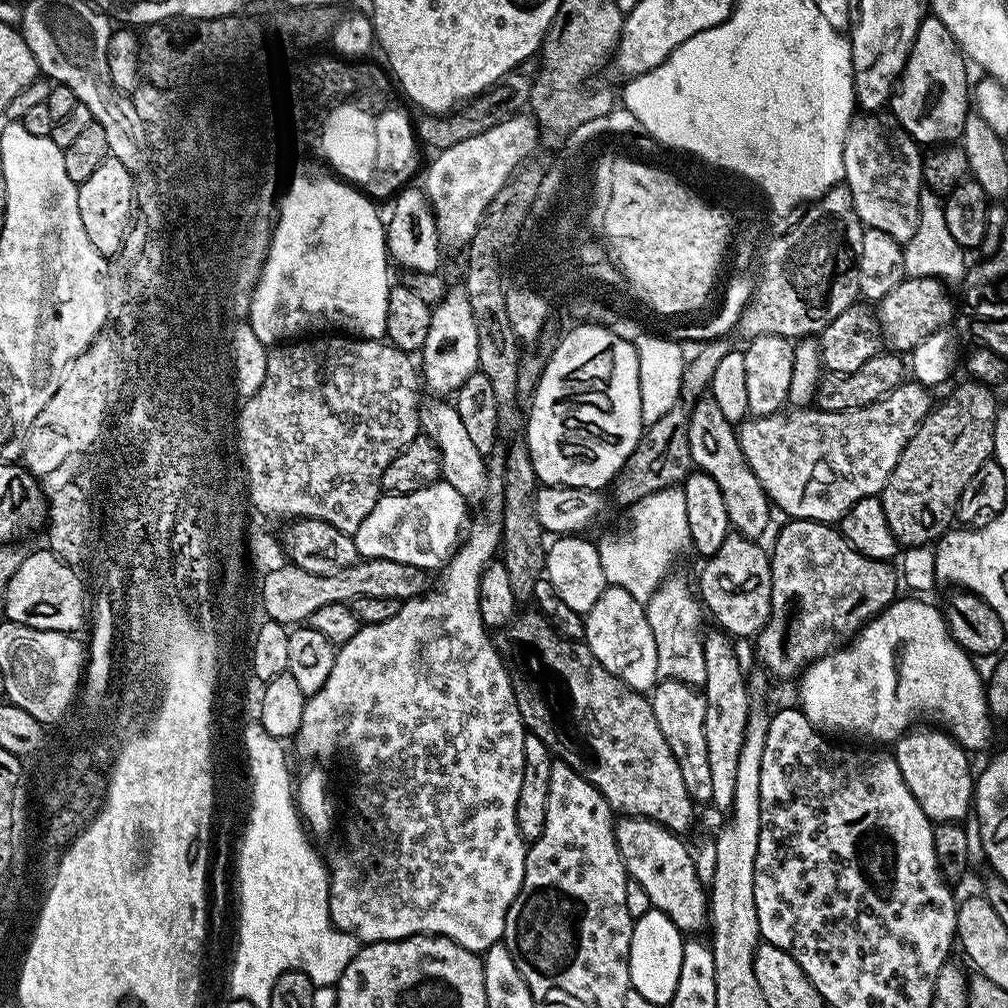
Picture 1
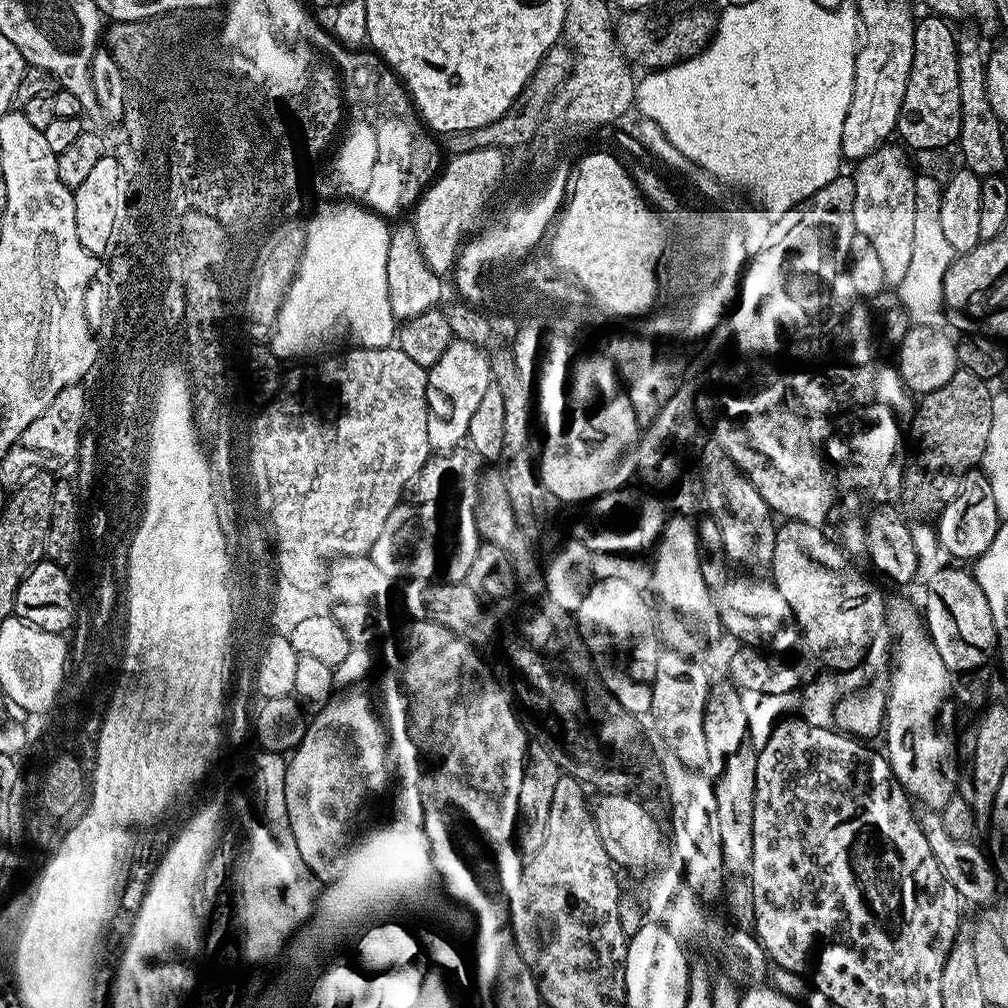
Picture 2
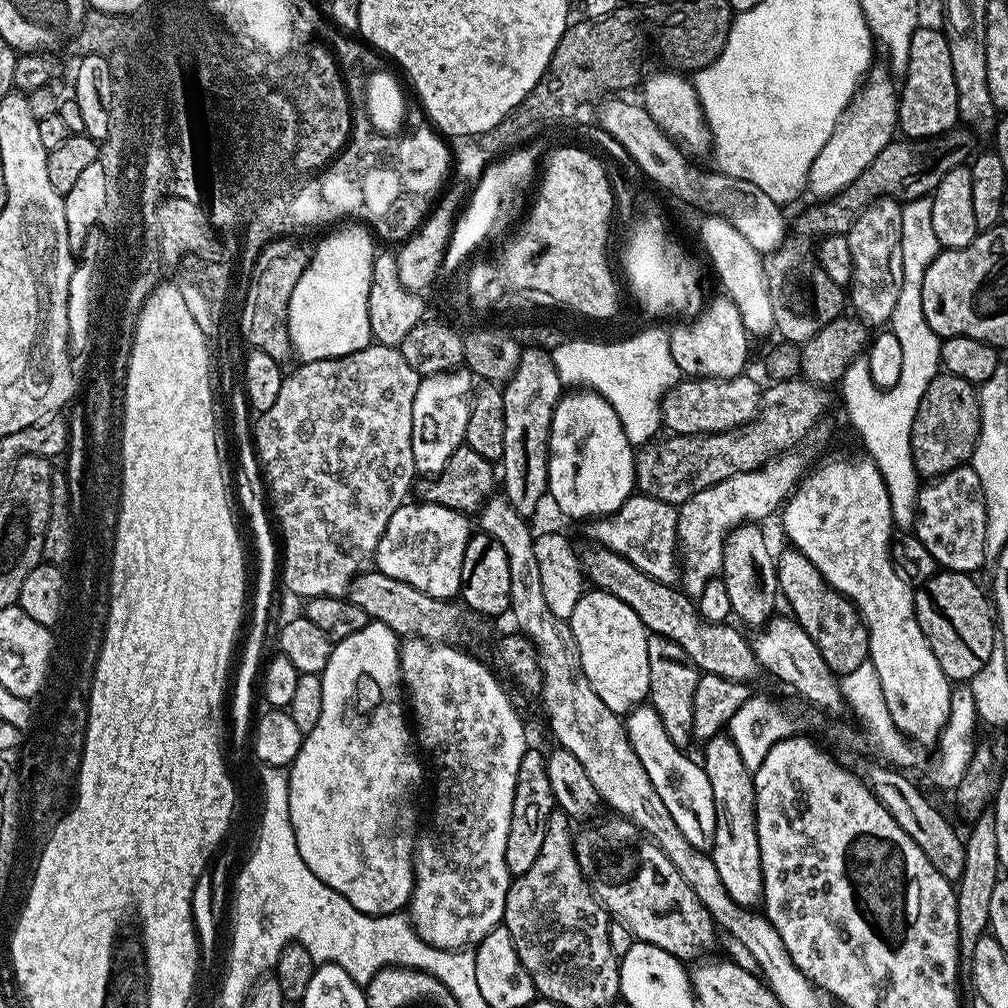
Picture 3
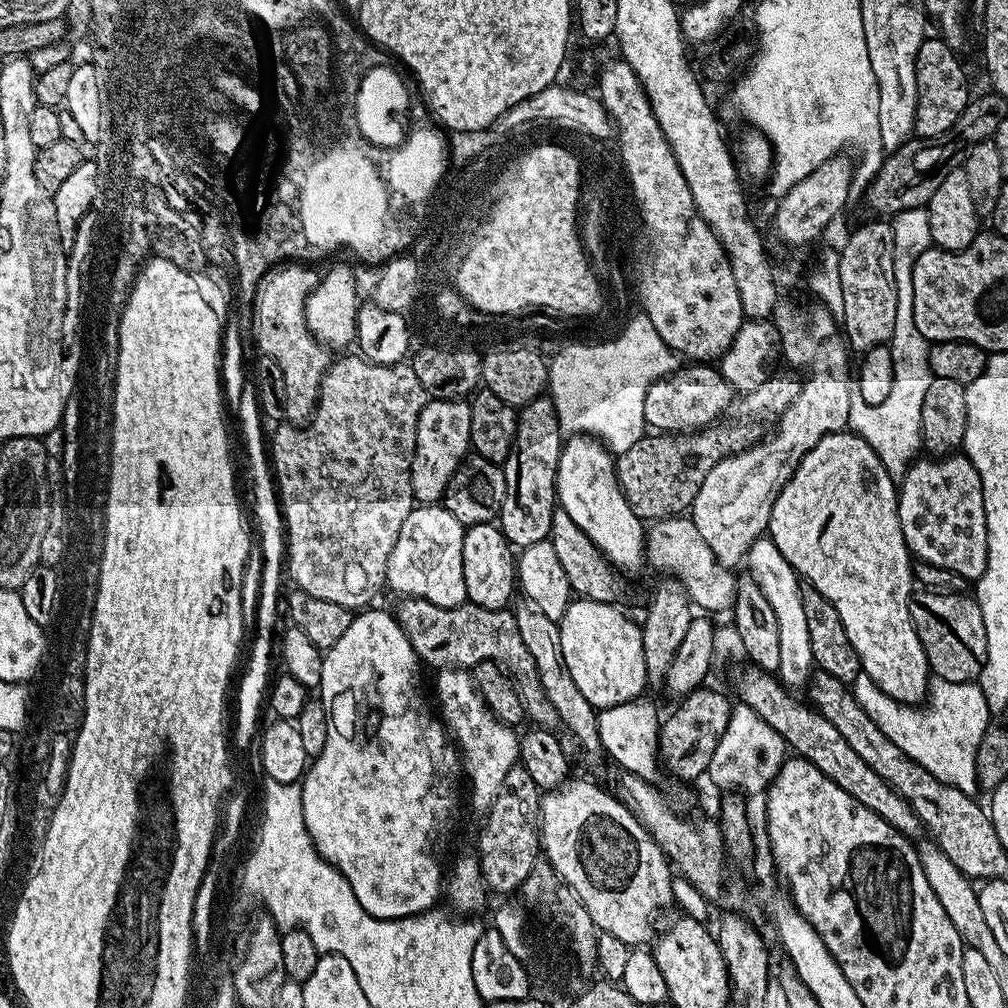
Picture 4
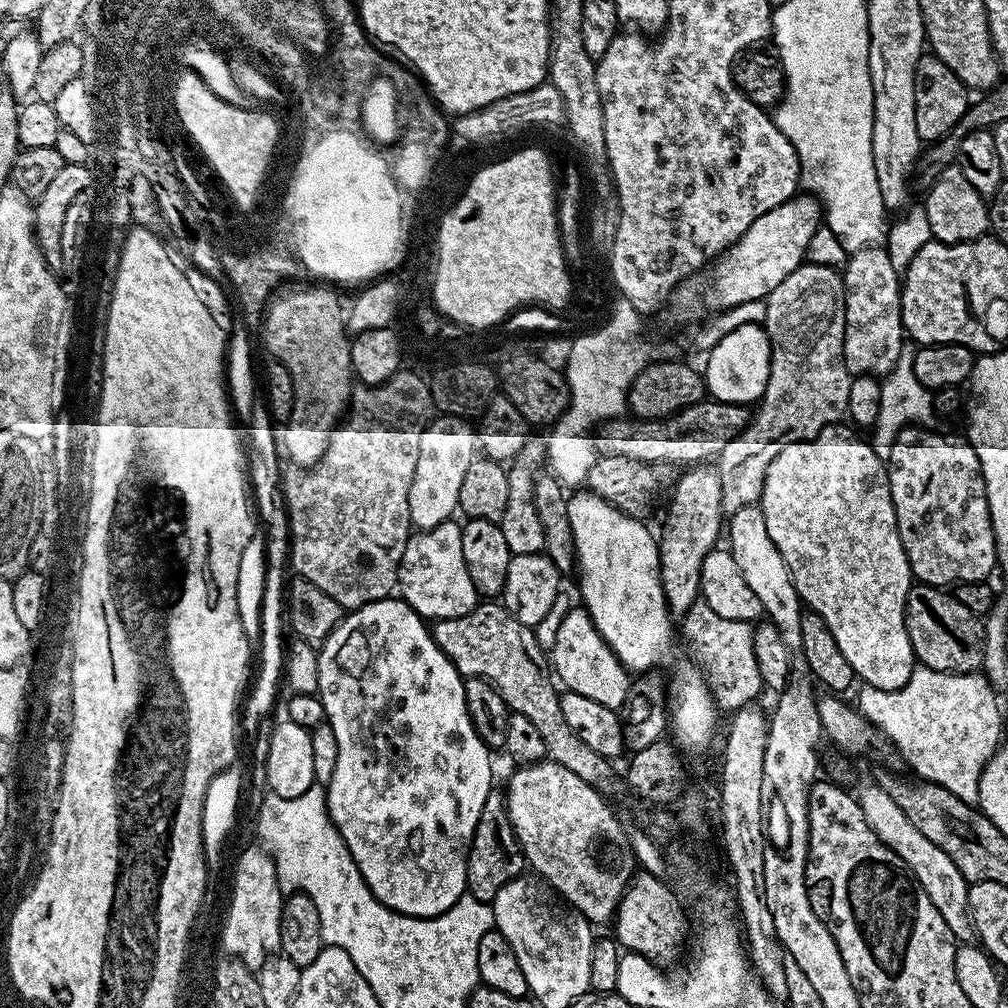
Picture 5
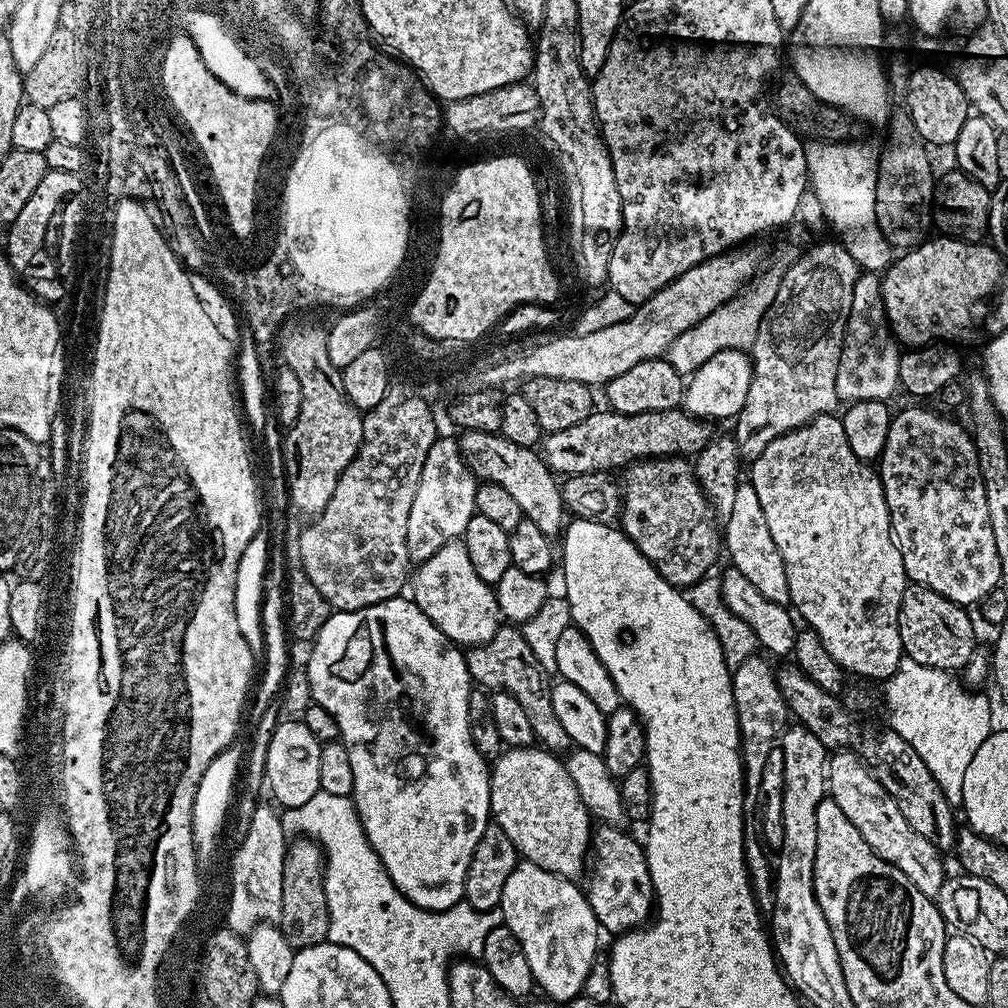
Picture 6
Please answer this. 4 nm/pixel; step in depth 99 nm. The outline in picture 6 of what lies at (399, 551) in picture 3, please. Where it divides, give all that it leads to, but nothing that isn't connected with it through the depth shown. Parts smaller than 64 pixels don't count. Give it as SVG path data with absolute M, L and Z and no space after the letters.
M457 538L446 542L446 546L430 554L430 558L419 561L417 568L420 569L417 572L415 569L410 576L411 599L415 600L422 614L426 614L426 618L430 618L430 622L434 622L434 626L438 626L442 635L453 644L457 646L485 644L500 629L502 617L493 585L482 582L482 578L478 578L478 573L474 571L474 565L470 562L470 554L466 554L463 539Z

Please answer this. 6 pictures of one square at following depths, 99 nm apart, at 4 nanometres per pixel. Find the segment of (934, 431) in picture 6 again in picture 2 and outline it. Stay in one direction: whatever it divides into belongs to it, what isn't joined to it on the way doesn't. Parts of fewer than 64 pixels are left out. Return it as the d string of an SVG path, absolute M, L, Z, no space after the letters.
M973 470L964 475L963 487L958 495L935 517L934 535L940 541L943 551L951 559L952 556L956 559L953 561L975 562L990 546L990 542L994 542L994 534L998 534L1001 519L998 506L994 506L986 474L983 470Z

